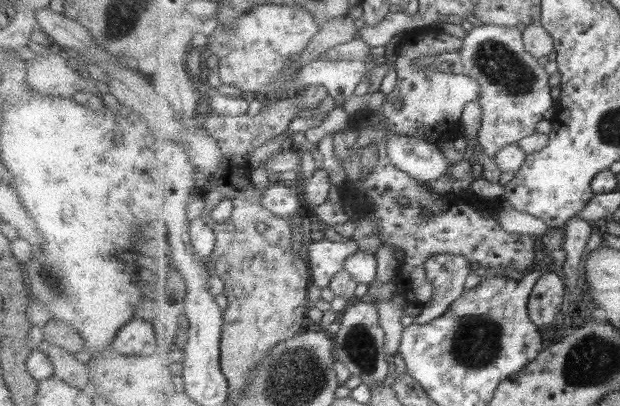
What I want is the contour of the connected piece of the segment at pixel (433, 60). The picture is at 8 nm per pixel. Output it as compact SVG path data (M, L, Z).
M485 24L475 27L464 39L464 47L456 56L445 53L421 58L417 60L417 67L468 75L481 83L483 91L479 103L483 121L479 140L485 153L493 159L497 159L497 154L507 146L537 133L539 123L545 120L545 113L557 109L551 74L526 49L524 33L516 27Z

